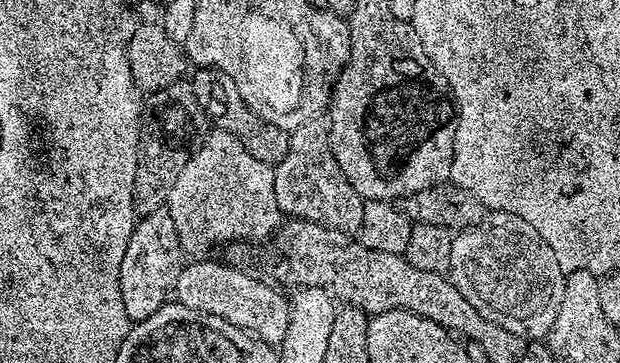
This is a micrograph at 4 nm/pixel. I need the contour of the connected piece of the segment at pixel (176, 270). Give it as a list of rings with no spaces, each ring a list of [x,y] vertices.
[[[147,215],[147,218],[136,220],[135,229],[131,232],[129,243],[125,247],[125,259],[121,259],[121,275],[119,282],[123,288],[123,302],[128,317],[132,322],[142,323],[149,315],[153,315],[162,305],[168,304],[169,298],[174,294],[177,287],[177,279],[185,272],[183,265],[183,252],[185,246],[179,237],[179,228],[174,220],[162,221],[159,215]]]

